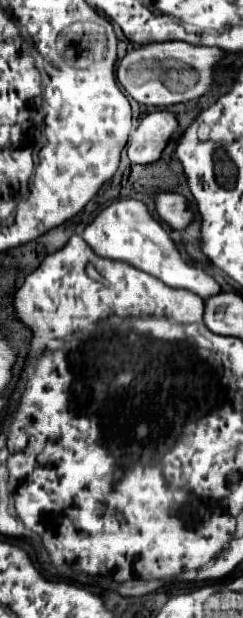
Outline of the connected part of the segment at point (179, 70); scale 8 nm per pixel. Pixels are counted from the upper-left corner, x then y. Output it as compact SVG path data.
M149 42L143 46L133 48L131 52L127 52L119 64L117 64L117 78L123 84L123 88L127 90L127 94L131 98L135 98L139 104L147 104L147 106L169 106L169 104L179 104L179 102L187 102L187 100L195 100L199 96L203 96L211 84L213 84L213 66L219 62L221 58L221 50L219 48L209 48L209 46L193 46L187 42Z

